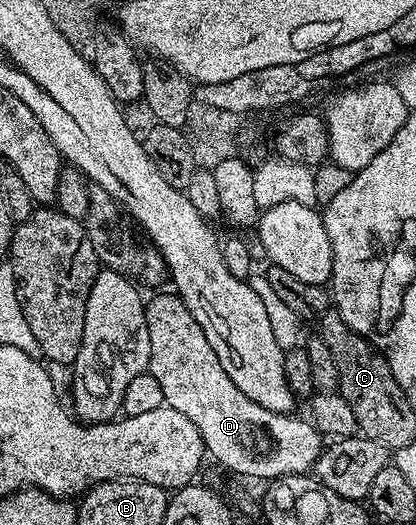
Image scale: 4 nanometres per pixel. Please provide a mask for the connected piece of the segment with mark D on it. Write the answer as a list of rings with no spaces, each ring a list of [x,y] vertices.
[[[168,291],[150,299],[145,305],[146,325],[150,335],[150,363],[148,372],[154,375],[161,384],[164,404],[180,411],[181,415],[188,416],[193,425],[197,427],[202,436],[204,450],[211,454],[225,467],[239,477],[255,475],[267,478],[270,481],[276,477],[289,474],[306,474],[314,468],[317,458],[325,448],[325,441],[321,433],[306,418],[295,417],[293,413],[269,411],[261,407],[253,399],[242,394],[236,384],[226,374],[217,357],[216,351],[205,339],[200,325],[193,319],[192,313],[184,305],[178,294]]]

